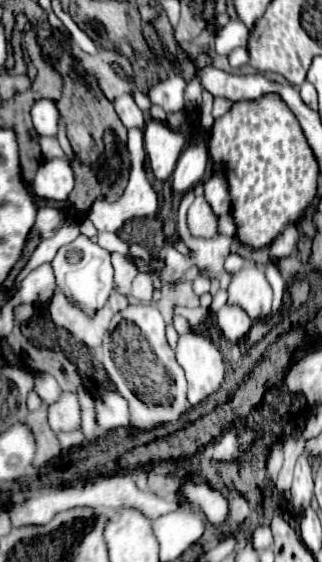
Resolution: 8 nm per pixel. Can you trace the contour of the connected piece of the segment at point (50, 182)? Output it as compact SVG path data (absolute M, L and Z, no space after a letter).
M48 159L40 165L32 189L42 199L66 201L74 189L74 173L66 159Z

